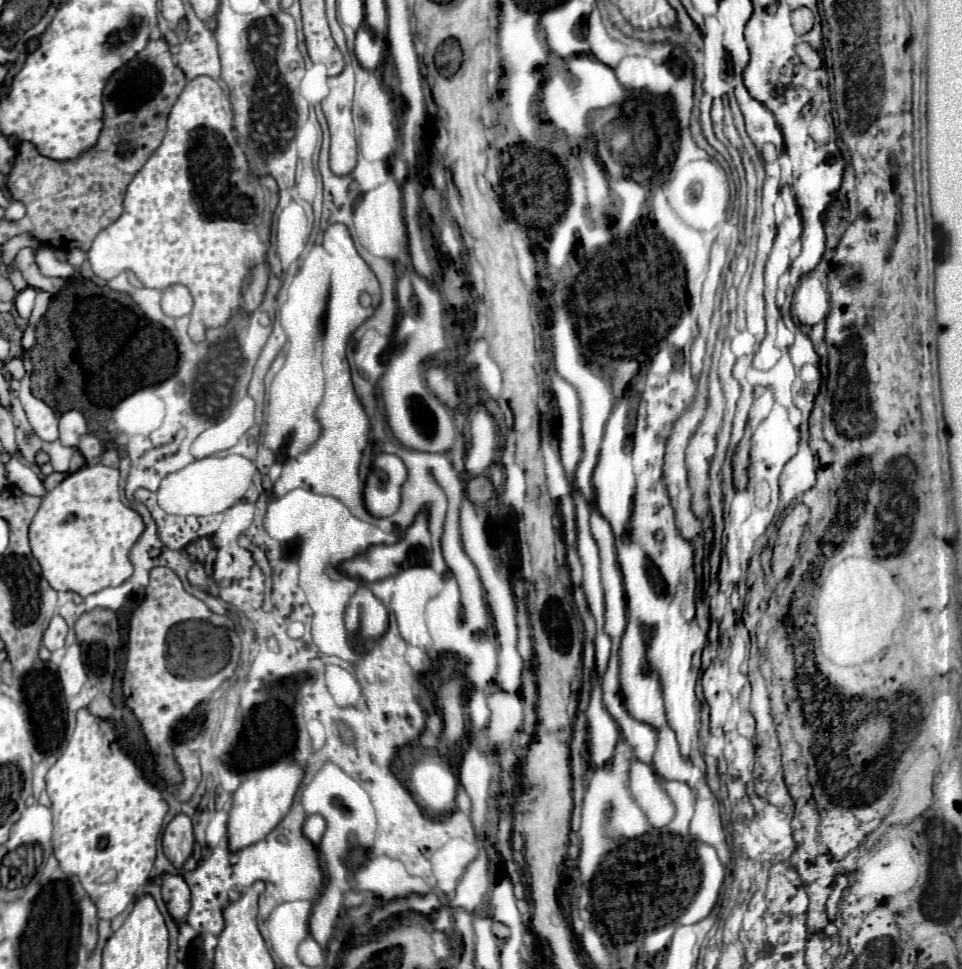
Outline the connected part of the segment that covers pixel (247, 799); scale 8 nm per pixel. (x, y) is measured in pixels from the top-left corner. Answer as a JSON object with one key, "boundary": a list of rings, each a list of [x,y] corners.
{"boundary":[[[282,760],[280,764],[262,768],[252,778],[244,780],[234,794],[234,802],[228,814],[230,850],[240,850],[266,838],[290,810],[302,778],[304,778],[304,766],[300,766],[294,760]]]}

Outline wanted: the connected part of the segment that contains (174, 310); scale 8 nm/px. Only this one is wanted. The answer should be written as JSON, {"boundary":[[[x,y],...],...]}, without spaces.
{"boundary":[[[174,284],[162,292],[162,310],[170,318],[180,318],[190,314],[192,310],[192,296],[190,290],[182,284]]]}

